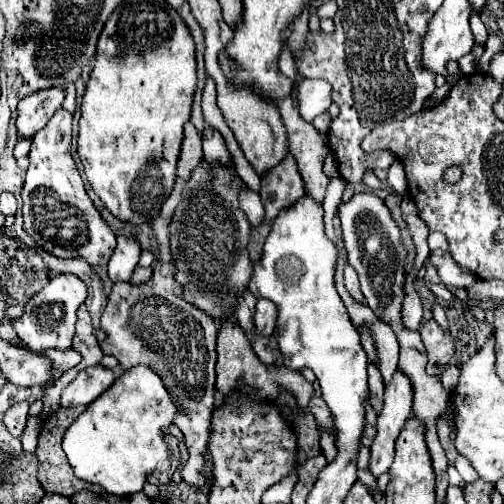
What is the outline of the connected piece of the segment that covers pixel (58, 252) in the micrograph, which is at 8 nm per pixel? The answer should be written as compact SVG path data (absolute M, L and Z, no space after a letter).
M60 108L52 120L32 138L32 148L30 148L30 166L26 170L24 186L22 186L22 214L24 214L24 230L30 234L30 238L36 242L36 246L44 248L46 252L54 254L56 258L68 260L68 258L82 258L90 266L100 266L108 262L116 248L116 236L108 228L108 224L102 220L100 212L94 208L92 200L88 198L82 178L76 170L76 164L70 154L70 144L72 144L72 114Z

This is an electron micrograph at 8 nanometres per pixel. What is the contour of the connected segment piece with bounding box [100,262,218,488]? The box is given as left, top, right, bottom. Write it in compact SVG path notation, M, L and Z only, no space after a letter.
M158 262L152 278L144 286L132 286L128 282L114 284L100 326L108 334L102 352L118 358L124 370L136 364L150 366L162 378L172 400L182 408L176 416L176 426L182 430L190 454L188 464L182 470L182 480L192 488L212 486L214 478L204 472L210 420L216 410L214 366L218 330L212 318L180 298L180 286L174 282L174 266Z

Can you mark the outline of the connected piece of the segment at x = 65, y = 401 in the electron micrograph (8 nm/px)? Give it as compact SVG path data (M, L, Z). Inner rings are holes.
M90 366L78 372L78 376L62 390L60 406L72 408L72 406L88 406L92 400L96 400L104 390L110 388L114 382L114 372L104 366Z

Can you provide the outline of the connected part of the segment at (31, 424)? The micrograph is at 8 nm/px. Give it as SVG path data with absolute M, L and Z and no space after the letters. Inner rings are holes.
M30 416L28 420L28 428L24 430L24 438L22 440L22 446L26 452L34 452L36 450L36 442L38 442L38 432L40 432L40 426L38 426L38 416Z

